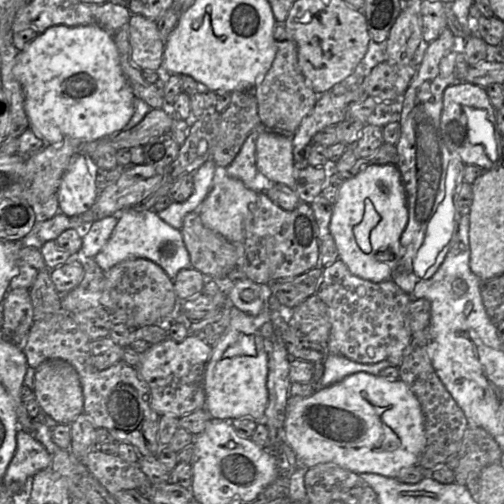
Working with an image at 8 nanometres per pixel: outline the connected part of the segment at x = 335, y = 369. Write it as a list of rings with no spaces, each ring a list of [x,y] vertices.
[[[328,353],[325,361],[325,370],[321,378],[321,388],[335,384],[345,377],[358,372],[379,375],[380,371],[391,366],[392,364],[388,361],[380,361],[374,364],[362,364],[341,355]]]

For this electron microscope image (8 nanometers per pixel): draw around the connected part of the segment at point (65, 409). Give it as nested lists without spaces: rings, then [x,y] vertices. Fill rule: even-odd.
[[[49,359],[35,369],[34,393],[40,408],[58,424],[71,425],[84,413],[78,373],[64,360]]]

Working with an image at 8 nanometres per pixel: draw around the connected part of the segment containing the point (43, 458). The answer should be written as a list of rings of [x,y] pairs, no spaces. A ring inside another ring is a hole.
[[[25,430],[17,432],[17,447],[3,477],[3,484],[25,484],[39,471],[50,468],[52,455],[46,448]]]

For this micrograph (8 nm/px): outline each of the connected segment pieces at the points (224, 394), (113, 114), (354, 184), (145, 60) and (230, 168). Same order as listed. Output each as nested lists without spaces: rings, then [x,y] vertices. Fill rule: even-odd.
[[[229,303],[230,322],[207,362],[204,372],[205,409],[216,420],[252,418],[257,424],[264,419],[268,403],[268,354],[261,326],[269,320],[268,310],[251,316]]]
[[[95,25],[51,26],[22,51],[19,51],[14,75],[25,93],[25,111],[32,130],[47,144],[66,139],[96,141],[125,129],[134,113],[134,94],[120,65],[117,46],[112,37]]]
[[[368,164],[365,166],[356,176],[351,179],[343,180],[337,196],[337,201],[333,204],[333,212],[330,220],[330,233],[335,241],[339,259],[347,266],[349,271],[364,280],[380,283],[386,280],[391,280],[393,271],[399,265],[402,258],[402,250],[400,238],[404,232],[408,223],[408,206],[407,206],[407,196],[402,182],[402,177],[397,165],[392,164]],[[369,198],[377,213],[380,215],[381,219],[379,223],[374,227],[370,233],[371,242],[371,252],[365,253],[359,247],[354,237],[354,229],[361,222],[364,214],[364,201]],[[378,252],[391,252],[394,257],[388,261],[379,261],[376,256]]]
[[[131,15],[129,44],[132,63],[141,70],[161,70],[165,42],[161,39],[156,21],[142,15]]]
[[[260,126],[247,136],[234,160],[225,168],[227,176],[241,180],[249,189],[251,189],[251,181],[258,172],[256,167],[256,141],[259,132]]]

